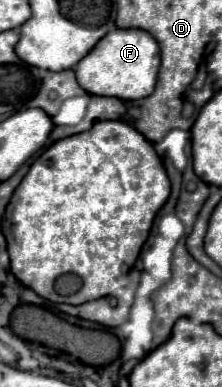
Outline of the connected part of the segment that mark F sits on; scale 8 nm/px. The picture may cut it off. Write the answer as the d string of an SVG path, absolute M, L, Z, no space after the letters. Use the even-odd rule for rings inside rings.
M114 29L102 37L92 51L74 65L80 87L90 95L118 97L126 101L144 99L154 91L160 67L160 49L156 39L142 29Z

